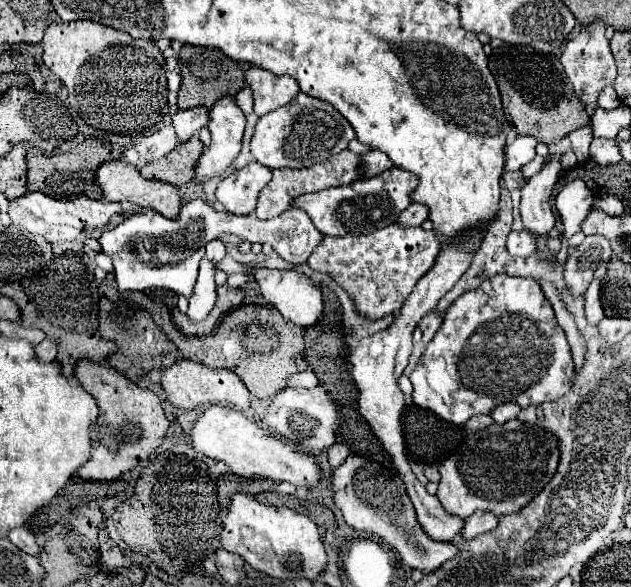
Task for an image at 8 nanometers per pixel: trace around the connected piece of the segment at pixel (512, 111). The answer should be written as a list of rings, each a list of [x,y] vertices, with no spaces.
[[[500,46],[490,56],[490,72],[500,86],[506,118],[520,136],[554,144],[590,122],[586,106],[574,96],[572,84],[562,72],[558,52],[542,52],[532,46]]]

